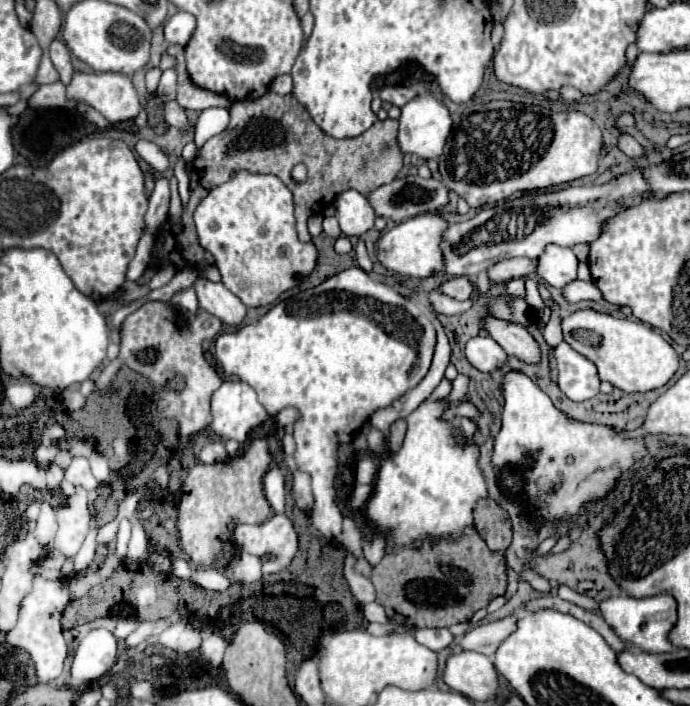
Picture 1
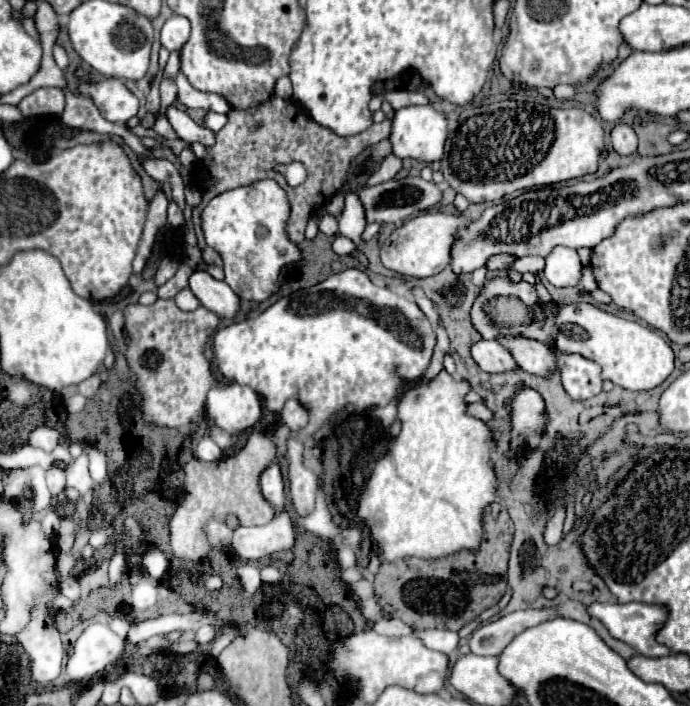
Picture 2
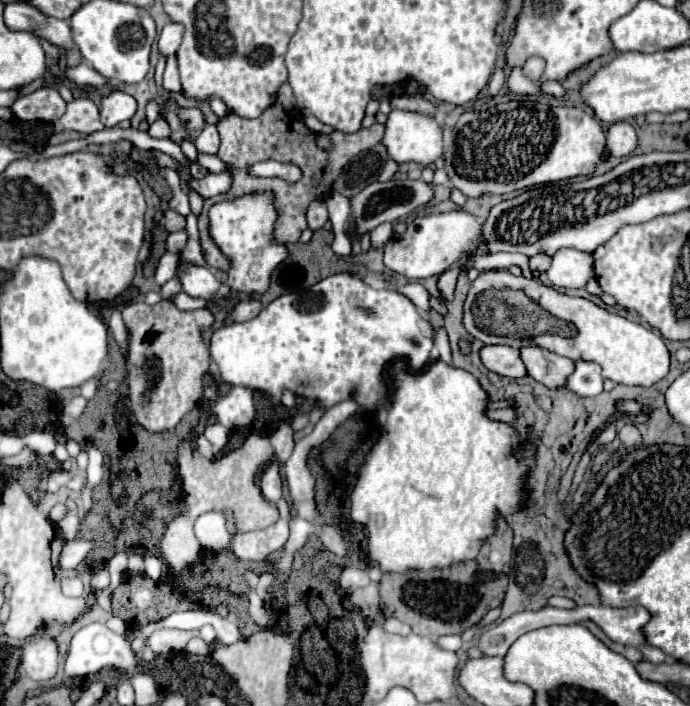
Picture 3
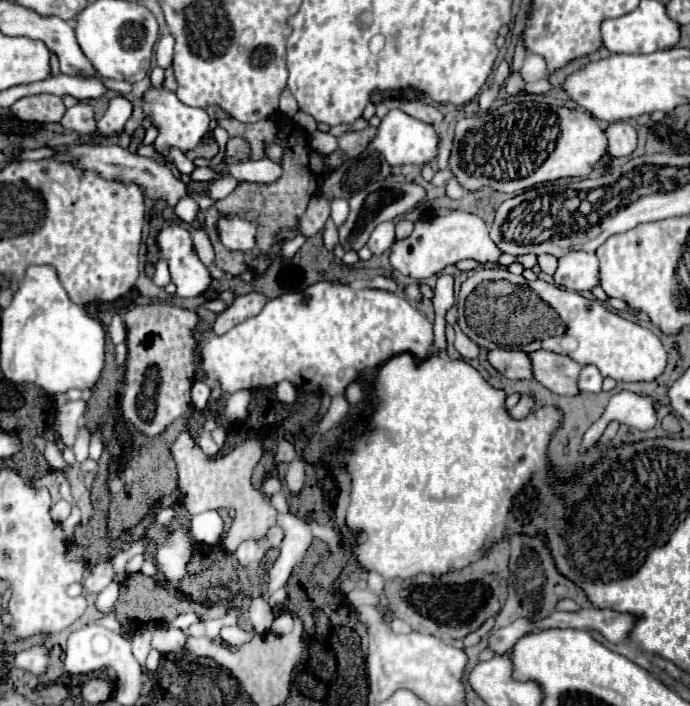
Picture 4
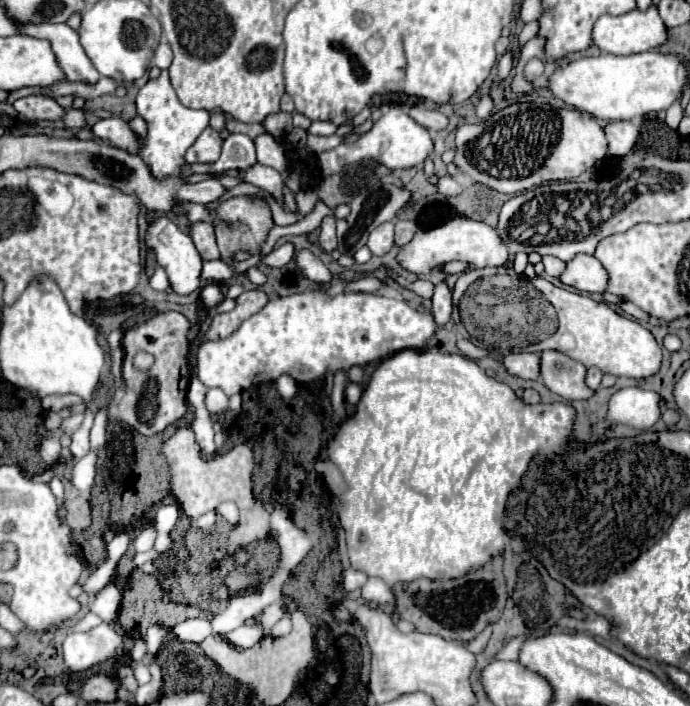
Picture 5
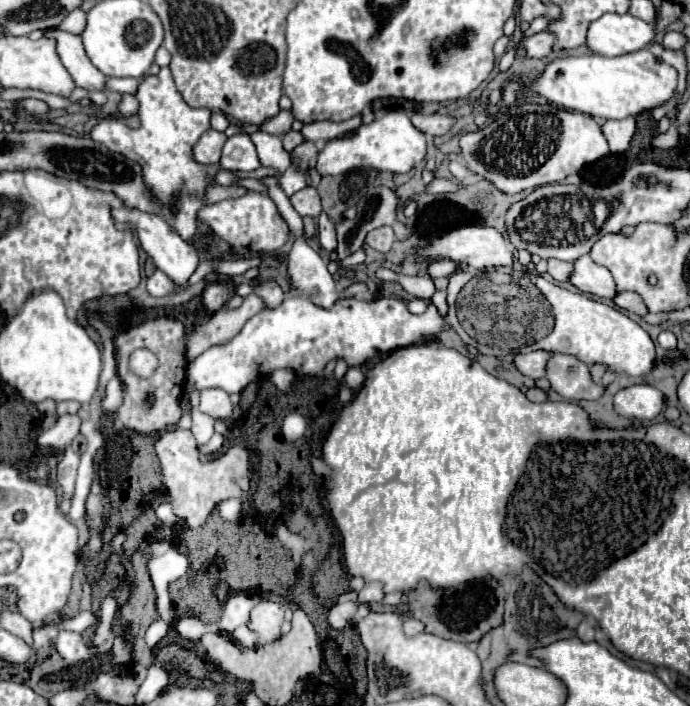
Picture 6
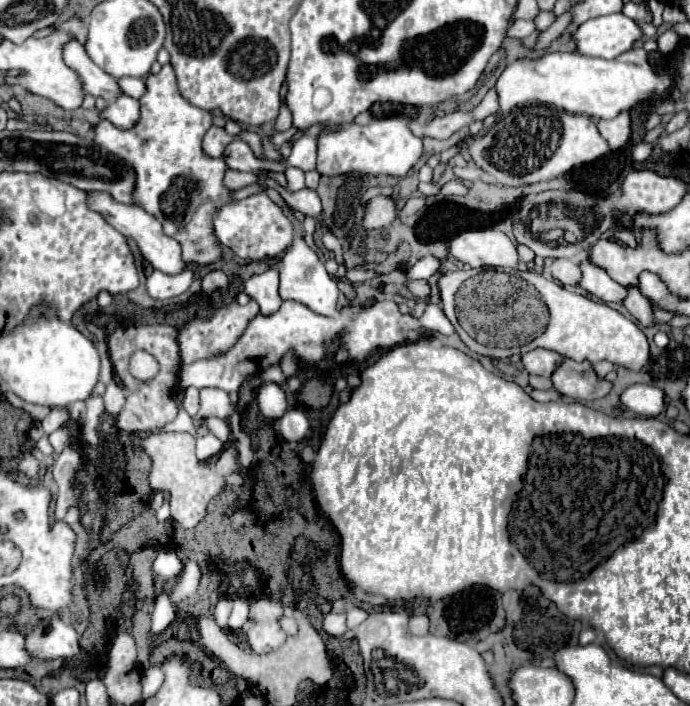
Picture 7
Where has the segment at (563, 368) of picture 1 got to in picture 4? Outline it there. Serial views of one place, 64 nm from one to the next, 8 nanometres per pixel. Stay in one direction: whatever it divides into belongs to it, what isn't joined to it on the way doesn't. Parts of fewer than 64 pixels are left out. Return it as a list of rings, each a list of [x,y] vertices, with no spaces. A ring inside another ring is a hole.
[[[582,366],[578,376],[578,390],[580,392],[600,392],[602,390],[602,376],[596,366]]]

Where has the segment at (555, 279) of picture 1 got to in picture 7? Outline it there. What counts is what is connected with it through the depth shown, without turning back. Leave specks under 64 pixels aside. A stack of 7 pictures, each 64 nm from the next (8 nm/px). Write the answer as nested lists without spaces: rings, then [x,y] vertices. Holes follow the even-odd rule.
[[[584,252],[580,256],[580,270],[582,270],[582,278],[580,278],[578,286],[584,288],[586,292],[594,294],[598,300],[602,300],[602,302],[622,302],[622,298],[626,296],[626,288],[620,286],[618,282],[614,282],[604,268],[590,262],[588,252]]]

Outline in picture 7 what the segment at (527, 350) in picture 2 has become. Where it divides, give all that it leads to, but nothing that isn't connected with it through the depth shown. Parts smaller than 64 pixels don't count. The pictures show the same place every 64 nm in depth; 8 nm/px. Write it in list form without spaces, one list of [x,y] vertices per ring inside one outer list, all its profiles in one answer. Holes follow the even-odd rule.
[[[572,358],[558,364],[558,370],[552,374],[552,384],[570,400],[596,400],[606,396],[612,388],[608,380],[596,378],[590,362],[576,362]]]

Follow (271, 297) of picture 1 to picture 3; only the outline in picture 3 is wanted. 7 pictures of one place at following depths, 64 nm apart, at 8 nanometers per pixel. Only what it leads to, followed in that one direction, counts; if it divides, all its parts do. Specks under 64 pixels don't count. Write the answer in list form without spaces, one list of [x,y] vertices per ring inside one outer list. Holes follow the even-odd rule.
[[[254,192],[236,196],[232,200],[216,202],[208,210],[208,230],[214,244],[222,250],[222,254],[228,258],[228,286],[234,292],[246,292],[246,294],[264,294],[270,286],[270,276],[276,270],[278,264],[282,264],[288,258],[286,244],[276,242],[274,228],[278,220],[278,210],[274,206],[274,192]]]

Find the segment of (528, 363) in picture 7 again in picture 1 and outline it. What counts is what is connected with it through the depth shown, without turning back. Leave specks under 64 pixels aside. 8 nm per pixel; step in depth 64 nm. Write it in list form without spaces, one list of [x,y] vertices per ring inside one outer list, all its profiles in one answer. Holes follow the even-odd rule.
[[[488,334],[470,338],[466,342],[464,354],[466,354],[468,362],[474,368],[478,368],[480,372],[492,372],[492,370],[504,366],[504,362],[506,362],[506,352]]]

